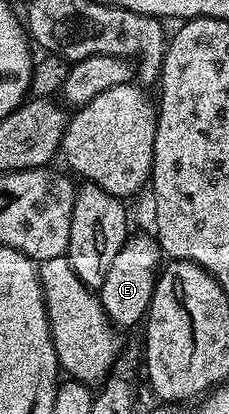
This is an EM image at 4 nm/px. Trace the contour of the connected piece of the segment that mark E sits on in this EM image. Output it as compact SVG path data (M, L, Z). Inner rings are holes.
M135 233L124 243L123 248L114 256L110 271L106 272L106 278L98 291L103 310L114 326L123 330L136 324L138 326L145 319L161 266L160 246L151 233Z

